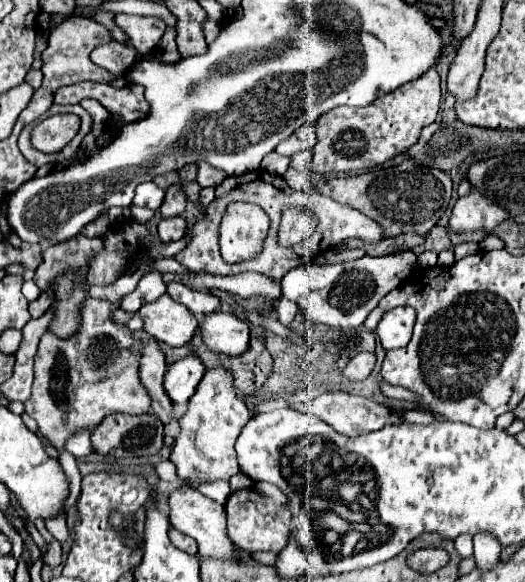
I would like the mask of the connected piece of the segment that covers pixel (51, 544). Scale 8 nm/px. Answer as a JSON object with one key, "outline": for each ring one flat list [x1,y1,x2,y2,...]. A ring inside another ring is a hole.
{"outline":[[42,519,36,521,36,529,38,529,40,535,44,537,44,541,48,543,48,553,46,553,44,561,46,561,48,565,58,565,58,563,60,563,60,555,62,555,62,551,60,551,60,543,48,533,48,529,44,527,44,521,42,521]]}

